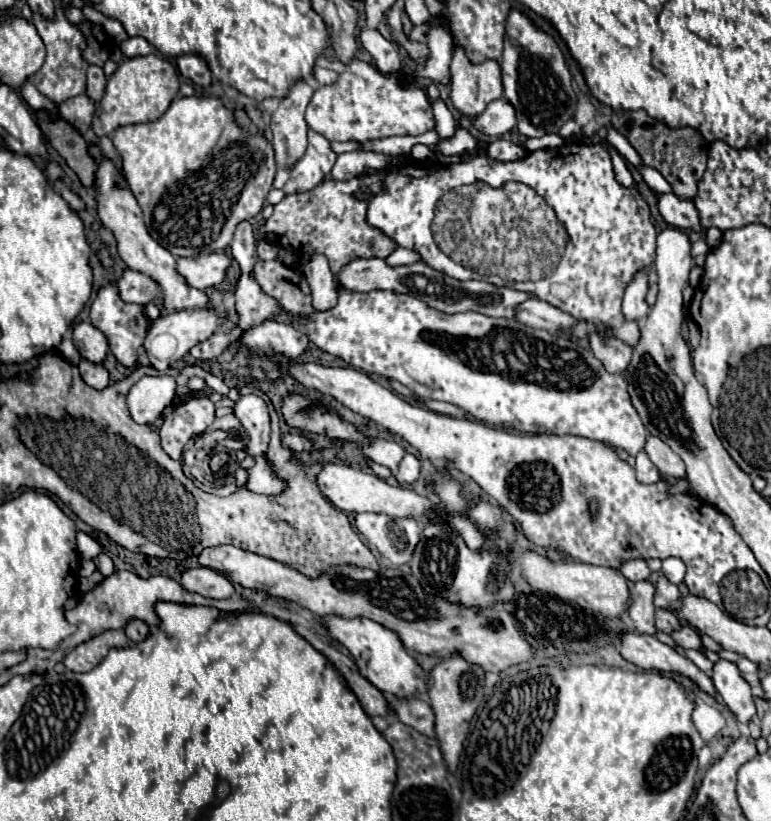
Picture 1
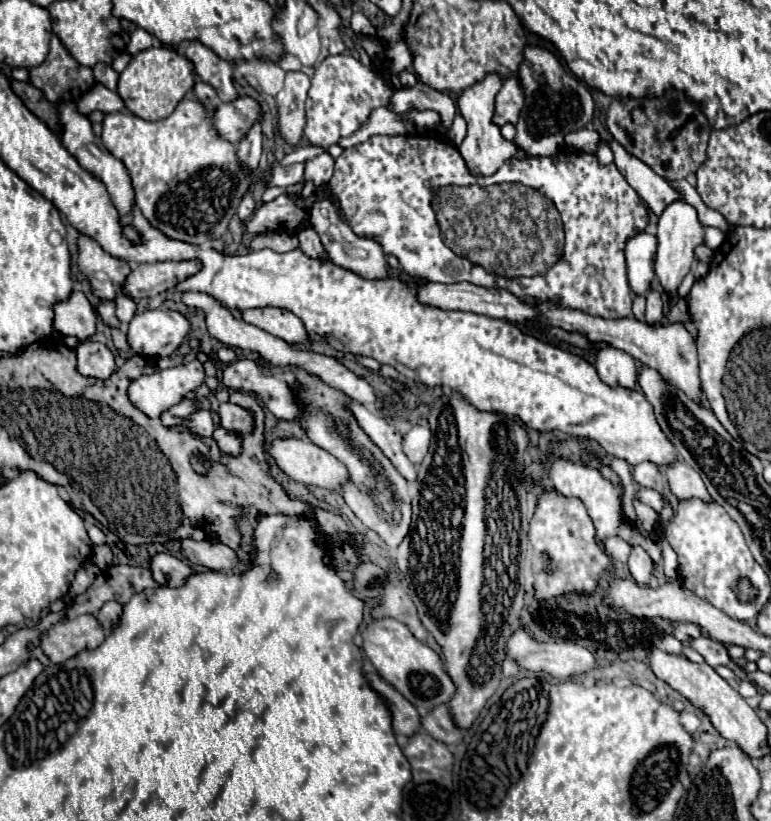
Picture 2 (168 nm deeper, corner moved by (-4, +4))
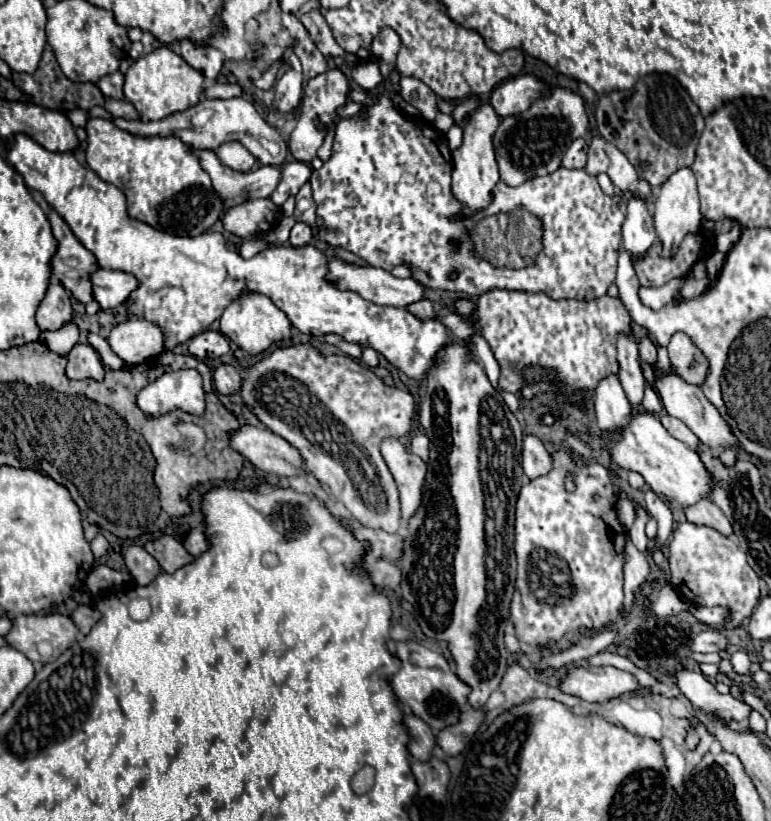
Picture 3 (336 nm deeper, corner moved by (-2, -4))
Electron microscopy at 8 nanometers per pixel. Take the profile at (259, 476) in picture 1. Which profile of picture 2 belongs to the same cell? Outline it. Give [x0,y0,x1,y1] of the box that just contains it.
[213,427,241,455]

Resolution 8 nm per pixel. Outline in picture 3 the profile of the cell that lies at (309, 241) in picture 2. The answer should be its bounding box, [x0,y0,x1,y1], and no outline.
[289,223,313,247]

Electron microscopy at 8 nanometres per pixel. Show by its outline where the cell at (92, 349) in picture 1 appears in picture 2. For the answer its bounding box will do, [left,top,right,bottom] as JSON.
[53,289,95,341]

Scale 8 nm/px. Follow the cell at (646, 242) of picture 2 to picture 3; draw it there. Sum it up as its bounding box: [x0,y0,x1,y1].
[623,197,657,261]

